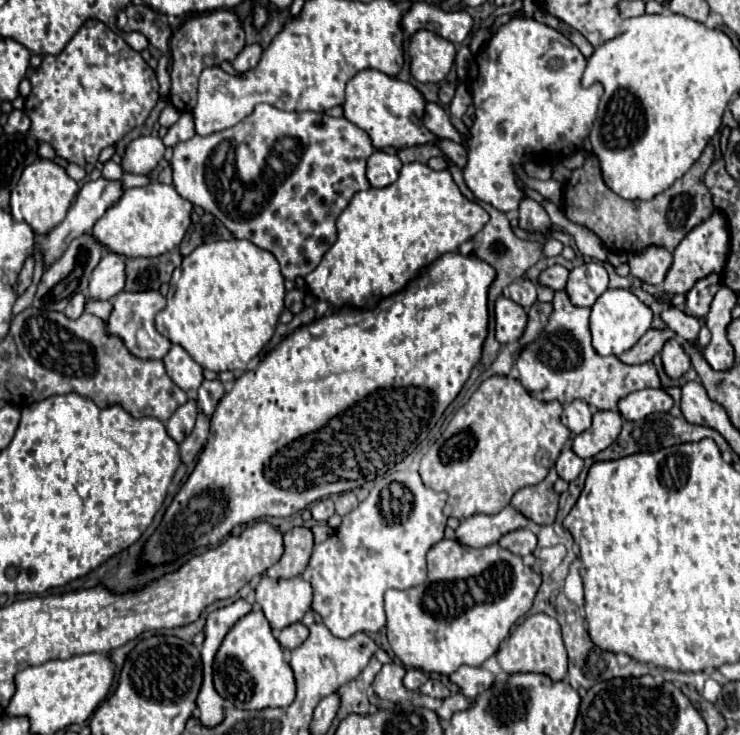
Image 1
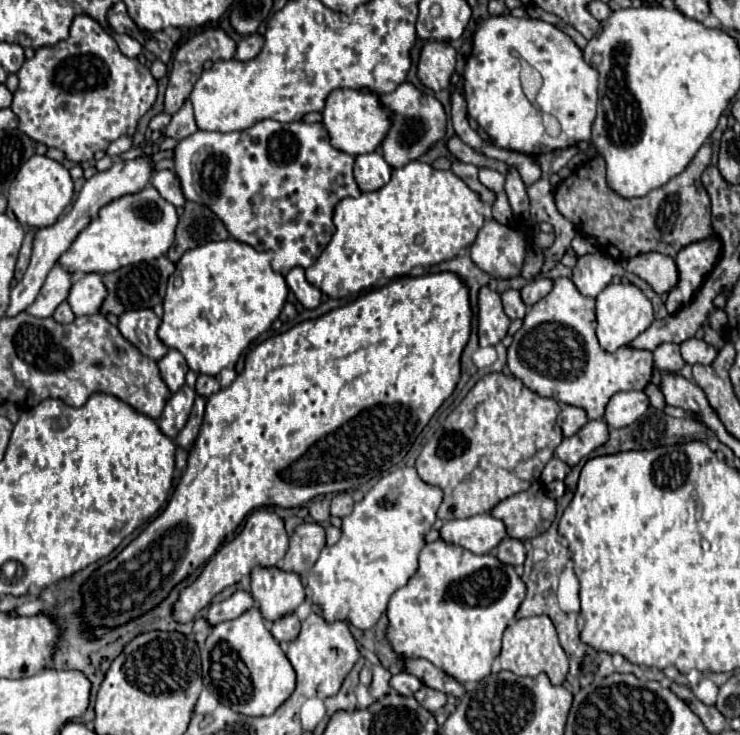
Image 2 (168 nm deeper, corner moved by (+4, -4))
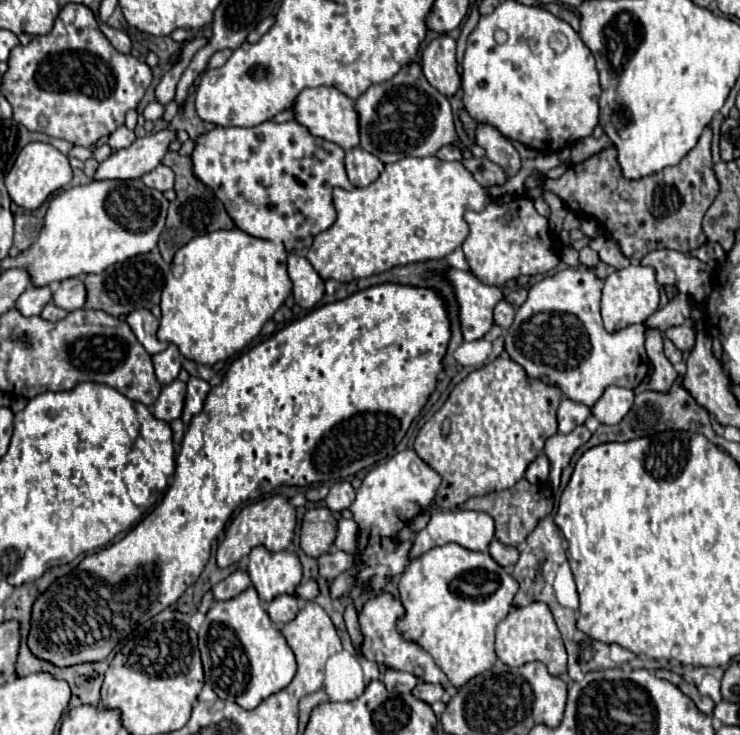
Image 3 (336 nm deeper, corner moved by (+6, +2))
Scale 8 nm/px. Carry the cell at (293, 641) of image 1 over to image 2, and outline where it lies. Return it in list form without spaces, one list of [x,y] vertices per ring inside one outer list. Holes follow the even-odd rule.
[[[294,613],[272,623],[272,635],[276,641],[294,641],[298,633],[300,633],[300,621]]]

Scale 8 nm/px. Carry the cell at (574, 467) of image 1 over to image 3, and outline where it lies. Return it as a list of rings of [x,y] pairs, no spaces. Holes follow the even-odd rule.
[[[542,453],[542,455],[538,455],[538,457],[528,465],[528,469],[526,469],[526,479],[528,479],[530,483],[542,483],[542,481],[546,481],[546,477],[548,477],[548,459],[546,459],[546,455]]]

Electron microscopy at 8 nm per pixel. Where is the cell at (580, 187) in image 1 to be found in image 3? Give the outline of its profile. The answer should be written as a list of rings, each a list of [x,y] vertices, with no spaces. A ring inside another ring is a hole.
[[[706,127],[696,147],[688,155],[684,155],[684,159],[678,165],[666,167],[660,173],[652,173],[636,181],[630,181],[622,175],[622,169],[616,159],[618,157],[616,147],[606,147],[582,163],[570,165],[560,179],[546,179],[542,189],[556,193],[570,211],[578,215],[592,215],[618,241],[622,253],[630,261],[638,263],[646,253],[656,249],[676,249],[682,253],[690,253],[706,243],[706,235],[702,231],[702,217],[720,191],[716,173],[712,169],[714,165],[710,157],[710,143],[712,143],[712,129]]]

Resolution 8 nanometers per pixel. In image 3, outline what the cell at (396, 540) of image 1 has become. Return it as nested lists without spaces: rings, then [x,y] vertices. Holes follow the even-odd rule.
[[[404,449],[390,457],[384,465],[374,467],[362,481],[360,489],[356,491],[356,499],[350,505],[350,511],[354,513],[354,521],[358,523],[358,548],[360,557],[348,555],[342,551],[336,551],[334,555],[322,555],[318,559],[320,563],[320,575],[332,581],[336,575],[340,575],[348,567],[358,567],[358,585],[368,585],[368,589],[382,591],[384,585],[390,581],[390,577],[400,575],[408,565],[408,551],[412,542],[400,541],[398,531],[408,525],[418,513],[426,511],[436,497],[436,489],[440,485],[440,475],[424,463],[414,449]]]

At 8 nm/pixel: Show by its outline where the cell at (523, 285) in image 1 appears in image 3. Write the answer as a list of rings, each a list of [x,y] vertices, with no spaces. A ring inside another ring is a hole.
[[[504,299],[494,307],[494,323],[500,327],[500,329],[508,329],[514,321],[514,307],[510,303],[506,303]]]

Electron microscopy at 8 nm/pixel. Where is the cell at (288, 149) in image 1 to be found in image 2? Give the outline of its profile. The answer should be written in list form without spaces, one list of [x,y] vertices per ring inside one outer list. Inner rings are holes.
[[[262,119],[244,131],[196,131],[174,149],[174,171],[184,197],[212,209],[236,241],[248,243],[260,251],[274,251],[276,273],[282,275],[294,267],[308,269],[330,243],[334,235],[332,213],[336,203],[344,197],[360,195],[356,179],[352,179],[352,167],[354,157],[332,147],[326,127],[306,121],[280,123],[276,119]]]

